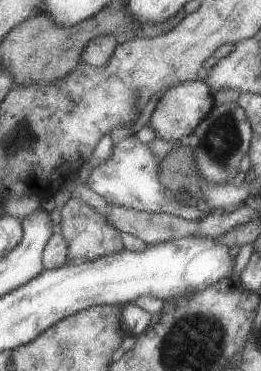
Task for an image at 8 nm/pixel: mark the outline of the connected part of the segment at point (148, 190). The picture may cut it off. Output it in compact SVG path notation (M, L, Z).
M132 135L113 145L111 157L95 167L87 185L117 206L133 208L140 212L170 213L191 221L200 220L203 217L201 211L177 200L174 193L164 186L160 180L159 163L152 148Z

